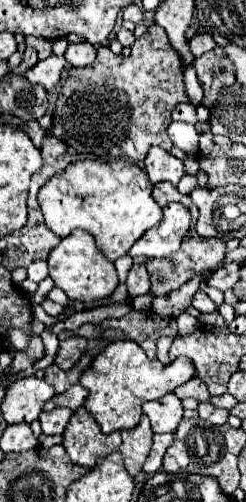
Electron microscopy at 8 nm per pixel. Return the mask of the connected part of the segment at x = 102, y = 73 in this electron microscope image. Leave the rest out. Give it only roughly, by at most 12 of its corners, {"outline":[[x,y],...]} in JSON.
{"outline":[[150,25],[70,69],[52,133],[98,159],[170,151],[184,67]]}

